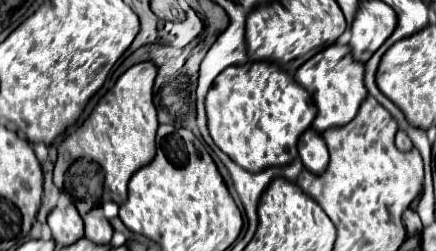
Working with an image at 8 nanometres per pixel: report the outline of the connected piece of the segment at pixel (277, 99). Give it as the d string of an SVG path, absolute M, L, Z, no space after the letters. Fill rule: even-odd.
M251 61L227 67L207 93L207 125L215 145L247 171L281 167L297 157L297 139L315 119L313 97L279 65Z

